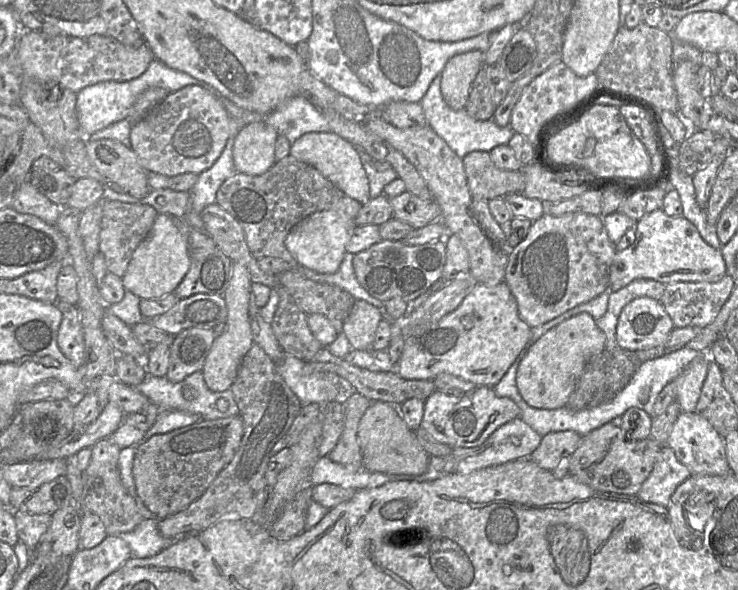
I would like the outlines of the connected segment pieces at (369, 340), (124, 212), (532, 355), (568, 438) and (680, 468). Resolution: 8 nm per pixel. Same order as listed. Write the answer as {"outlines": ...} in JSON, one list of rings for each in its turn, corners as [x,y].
{"outlines":[[[[356,300],[342,329],[352,349],[371,350],[381,320],[382,316],[377,307],[365,300]]],[[[104,200],[99,234],[99,252],[104,255],[107,271],[122,277],[126,273],[132,254],[149,235],[157,217],[157,211],[148,204],[123,203]]],[[[582,312],[543,334],[526,352],[518,365],[516,386],[525,402],[534,408],[566,406],[588,361],[605,350],[606,337],[593,317]]],[[[574,431],[550,432],[543,435],[539,446],[532,452],[529,458],[541,468],[552,471],[563,457],[569,457],[578,447],[581,435]]],[[[664,445],[637,496],[644,502],[667,507],[675,489],[691,475],[690,469],[678,461],[674,451]]]]}

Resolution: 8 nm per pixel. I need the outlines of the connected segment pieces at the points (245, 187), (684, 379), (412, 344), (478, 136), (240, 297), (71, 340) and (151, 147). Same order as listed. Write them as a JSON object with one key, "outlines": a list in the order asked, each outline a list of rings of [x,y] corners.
{"outlines":[[[[291,155],[275,161],[274,165],[261,175],[236,173],[226,179],[216,193],[216,204],[232,215],[241,225],[248,249],[255,259],[265,256],[277,257],[297,269],[300,266],[285,246],[290,230],[302,219],[322,210],[334,210],[349,221],[354,221],[362,204],[338,189],[330,180],[310,164],[301,162]]],[[[707,354],[698,356],[675,379],[676,397],[682,412],[695,412],[703,383],[705,381],[710,357]]],[[[505,281],[497,285],[477,282],[460,305],[439,321],[405,325],[403,349],[394,372],[407,380],[433,380],[445,372],[476,386],[494,387],[526,346],[531,330],[520,318]]],[[[439,74],[431,82],[427,92],[420,100],[420,105],[424,111],[428,124],[443,138],[449,147],[461,158],[472,151],[490,152],[493,148],[508,144],[514,133],[510,125],[498,126],[493,119],[480,121],[472,118],[464,109],[453,110],[445,102],[441,89],[441,75]]],[[[232,262],[231,277],[222,295],[228,312],[225,327],[223,333],[213,341],[201,370],[207,387],[213,392],[223,392],[231,389],[242,359],[254,343],[249,317],[250,289],[251,279],[246,267],[239,262]]],[[[57,300],[56,305],[62,313],[57,335],[57,344],[62,354],[76,367],[85,360],[85,343],[80,315],[77,307]]],[[[187,85],[168,96],[144,118],[132,125],[130,131],[131,149],[140,159],[146,171],[168,177],[183,173],[200,174],[210,168],[221,155],[230,136],[231,118],[220,97],[214,90],[198,85]]]]}

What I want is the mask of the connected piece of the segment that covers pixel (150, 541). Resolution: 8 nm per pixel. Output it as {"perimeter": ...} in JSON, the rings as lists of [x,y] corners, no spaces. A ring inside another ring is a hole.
{"perimeter":[[[156,518],[144,519],[134,530],[117,535],[129,545],[132,558],[152,557],[185,537],[163,537],[158,522]]]}

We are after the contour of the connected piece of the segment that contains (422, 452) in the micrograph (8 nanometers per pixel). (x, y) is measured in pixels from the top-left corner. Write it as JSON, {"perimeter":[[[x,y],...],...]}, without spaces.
{"perimeter":[[[371,402],[359,421],[357,438],[363,467],[371,472],[421,475],[428,469],[431,456],[417,440],[415,431],[407,426],[399,409],[389,402]]]}

